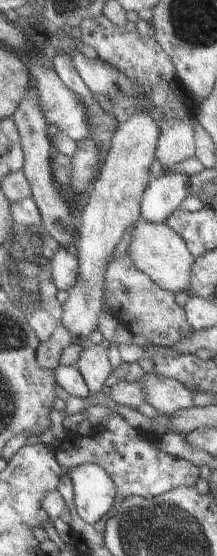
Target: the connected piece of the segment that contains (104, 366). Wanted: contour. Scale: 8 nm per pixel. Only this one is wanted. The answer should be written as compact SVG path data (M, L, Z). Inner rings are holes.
M89 344L83 348L72 367L80 374L90 396L98 395L102 385L113 379L107 350L102 346Z

